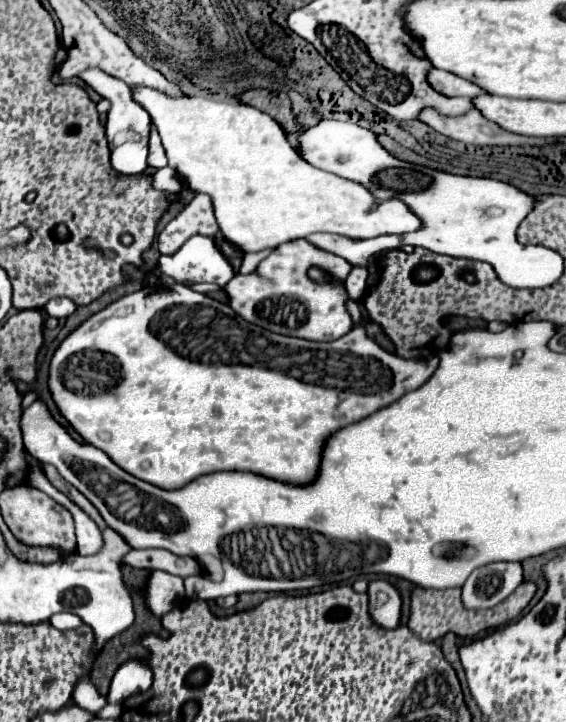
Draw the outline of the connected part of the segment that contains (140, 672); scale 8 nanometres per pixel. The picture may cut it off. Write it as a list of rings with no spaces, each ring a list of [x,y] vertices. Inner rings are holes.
[[[132,658],[126,660],[116,672],[110,682],[108,690],[108,704],[122,704],[126,698],[146,692],[152,686],[152,668],[146,660]]]

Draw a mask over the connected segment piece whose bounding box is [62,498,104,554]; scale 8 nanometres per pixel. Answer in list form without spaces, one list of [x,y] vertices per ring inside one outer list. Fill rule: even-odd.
[[[64,498],[62,500],[62,506],[70,510],[70,514],[74,516],[74,526],[76,526],[76,542],[78,542],[78,548],[76,552],[78,554],[96,554],[102,550],[104,546],[104,540],[102,540],[102,532],[100,528],[96,526],[96,522],[82,510],[78,508],[72,500]]]

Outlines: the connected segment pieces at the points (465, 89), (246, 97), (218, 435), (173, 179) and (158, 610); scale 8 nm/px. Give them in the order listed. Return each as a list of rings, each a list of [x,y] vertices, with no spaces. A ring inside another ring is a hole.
[[[432,68],[428,74],[428,82],[434,90],[438,90],[444,96],[470,96],[476,98],[480,94],[486,94],[484,88],[480,88],[478,84],[464,80],[452,72],[444,72],[438,68]]]
[[[248,90],[240,96],[246,104],[252,104],[268,114],[272,114],[286,132],[294,132],[300,126],[294,122],[290,112],[290,100],[284,92],[268,92],[268,90]]]
[[[172,286],[172,288],[142,288],[138,292],[126,294],[120,300],[112,302],[110,306],[106,306],[104,310],[100,310],[98,314],[90,316],[86,322],[82,322],[56,350],[52,362],[50,362],[50,392],[52,398],[56,402],[56,406],[60,408],[60,414],[76,428],[76,432],[80,432],[80,436],[104,450],[106,454],[110,454],[110,458],[124,470],[128,470],[130,474],[134,474],[140,480],[146,480],[158,488],[164,490],[178,490],[182,486],[186,486],[188,482],[192,482],[194,478],[202,476],[202,474],[212,474],[218,470],[244,470],[244,472],[254,472],[278,482],[288,482],[288,484],[296,484],[296,486],[308,486],[316,480],[318,476],[318,468],[320,468],[320,460],[322,460],[322,448],[326,444],[326,440],[338,432],[344,426],[350,426],[354,422],[360,422],[362,418],[378,412],[380,408],[386,408],[388,404],[396,402],[398,398],[402,398],[404,394],[416,390],[418,386],[422,386],[436,370],[436,358],[426,358],[426,360],[404,360],[396,354],[386,352],[382,346],[378,346],[374,340],[370,340],[366,336],[364,330],[366,320],[362,318],[362,322],[352,328],[348,334],[344,334],[338,340],[332,342],[310,342],[310,340],[302,340],[302,338],[292,338],[292,336],[282,336],[282,334],[274,334],[270,330],[264,330],[262,326],[250,324],[244,318],[240,318],[238,314],[234,314],[234,310],[228,304],[222,304],[206,294],[194,292],[188,286]],[[64,350],[80,350],[80,352],[102,352],[102,354],[112,354],[118,364],[120,364],[120,384],[116,388],[112,388],[110,392],[96,392],[92,394],[92,384],[80,382],[80,378],[76,378],[74,368],[68,368],[70,358],[68,354],[64,354]]]
[[[166,166],[166,168],[160,168],[154,172],[154,186],[156,186],[156,190],[170,190],[170,192],[178,194],[182,188],[182,180],[172,168]]]
[[[152,570],[146,582],[146,606],[152,614],[164,616],[184,600],[184,580],[164,570]]]

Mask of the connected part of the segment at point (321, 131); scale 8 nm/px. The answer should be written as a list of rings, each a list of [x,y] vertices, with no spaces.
[[[322,120],[314,128],[310,128],[304,136],[300,136],[300,154],[306,158],[306,162],[312,162],[312,166],[328,170],[332,174],[340,174],[342,178],[352,178],[354,182],[364,182],[370,190],[376,190],[376,198],[388,198],[388,194],[396,194],[394,190],[382,188],[380,184],[374,184],[372,176],[376,176],[380,170],[386,168],[402,168],[404,162],[400,162],[396,156],[392,156],[380,142],[378,136],[352,122],[340,122],[340,120]]]

